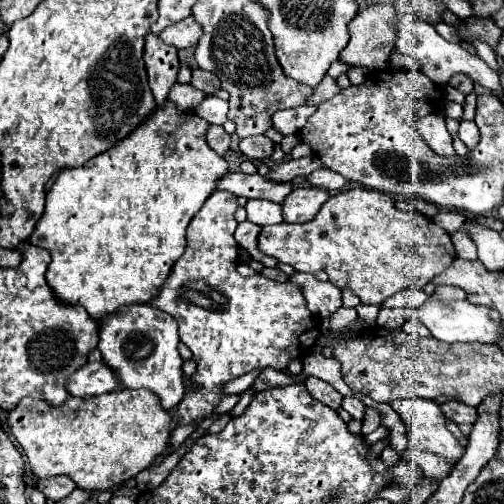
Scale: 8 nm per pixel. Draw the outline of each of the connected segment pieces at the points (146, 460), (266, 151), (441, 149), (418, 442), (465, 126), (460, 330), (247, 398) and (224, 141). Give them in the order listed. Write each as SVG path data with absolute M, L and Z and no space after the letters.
M118 389L102 397L68 397L64 405L52 407L42 399L24 397L14 409L8 411L8 427L16 437L18 445L24 449L32 473L38 479L48 479L54 475L68 475L72 481L86 491L106 491L120 487L124 481L136 477L146 469L158 455L168 447L170 439L170 415L160 407L158 397L148 389Z
M254 135L240 141L240 151L248 159L268 159L274 151L274 143L266 135Z
M430 113L416 121L416 129L420 131L422 139L438 153L438 155L454 155L452 137L444 125L444 115Z
M410 397L392 401L390 405L408 429L408 447L414 451L432 451L452 461L458 461L464 455L456 437L446 429L446 417L440 413L438 403Z
M460 121L460 131L458 131L458 137L466 143L468 149L472 149L474 145L478 145L478 139L480 139L480 133L478 133L478 127L474 121Z
M430 295L422 307L404 309L406 317L420 319L432 333L444 343L458 341L478 341L478 343L496 343L500 337L500 315L498 311L482 305L474 305L470 301L442 301L436 295Z
M251 388L247 389L246 391L240 394L240 400L236 404L236 406L230 411L230 415L232 417L237 417L244 413L248 405L251 403L252 399L254 398L255 393Z
M210 125L208 133L206 133L208 145L218 153L218 155L226 155L230 149L230 135L220 127L220 125Z

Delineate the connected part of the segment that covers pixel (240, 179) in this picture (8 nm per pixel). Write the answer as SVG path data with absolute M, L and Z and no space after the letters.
M226 173L218 181L218 189L232 191L237 197L270 199L274 203L282 203L286 199L286 195L294 187L292 187L290 181L276 183L276 181L270 181L268 177L264 177L260 173L254 173L254 175L246 175L246 173Z

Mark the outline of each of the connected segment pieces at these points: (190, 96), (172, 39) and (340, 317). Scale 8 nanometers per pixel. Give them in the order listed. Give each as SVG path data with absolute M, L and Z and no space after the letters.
M176 83L172 89L170 89L170 95L168 99L174 101L182 111L192 111L194 107L198 107L202 101L204 101L204 91L192 87L190 83L182 85L182 83Z
M186 17L170 27L166 27L160 37L168 43L168 45L174 45L178 49L184 49L184 47L194 47L200 37L202 37L202 27L194 21L194 17Z
M340 307L334 314L330 315L330 332L337 332L350 325L357 318L355 308Z

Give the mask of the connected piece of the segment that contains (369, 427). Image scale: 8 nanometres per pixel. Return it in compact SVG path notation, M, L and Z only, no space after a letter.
M366 407L366 411L364 411L364 419L362 419L362 433L364 433L364 435L372 433L380 423L382 423L380 411L378 411L376 407Z

